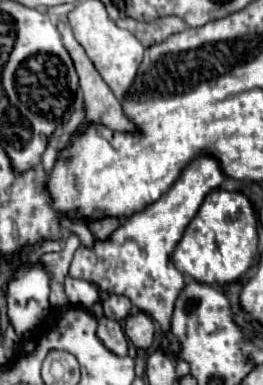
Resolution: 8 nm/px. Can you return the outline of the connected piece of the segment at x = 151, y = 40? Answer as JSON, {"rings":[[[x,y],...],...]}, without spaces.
{"rings":[[[122,17],[116,21],[118,27],[132,31],[132,35],[136,35],[136,39],[140,39],[140,43],[144,47],[152,47],[156,43],[162,43],[164,39],[168,39],[174,33],[180,33],[186,29],[186,23],[178,17],[162,17],[150,23],[140,23],[136,19],[130,17]]]}

